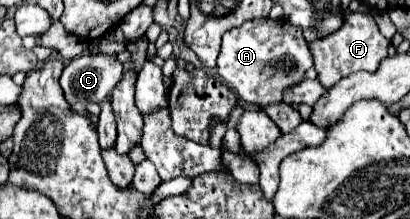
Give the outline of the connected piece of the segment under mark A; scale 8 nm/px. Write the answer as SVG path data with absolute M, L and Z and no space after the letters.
M258 18L244 22L222 36L216 72L240 100L266 108L270 104L280 104L284 90L302 82L306 78L306 70L312 66L314 58L310 56L310 48L298 26L288 20Z

